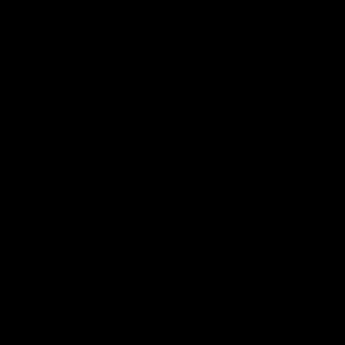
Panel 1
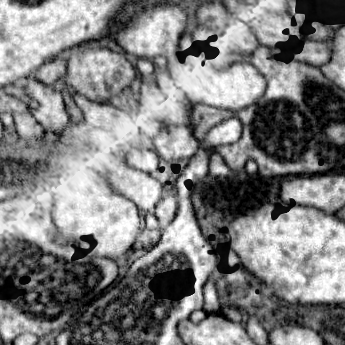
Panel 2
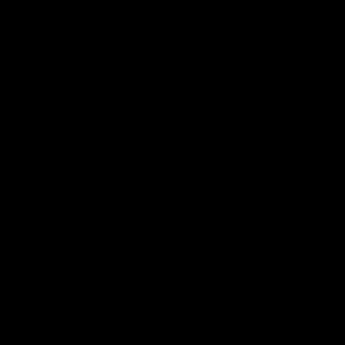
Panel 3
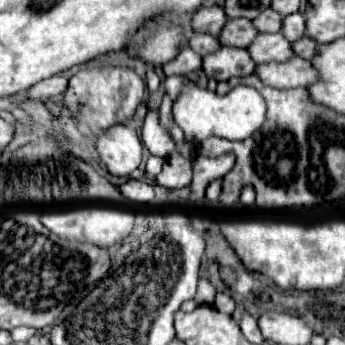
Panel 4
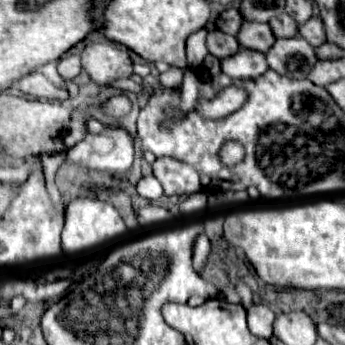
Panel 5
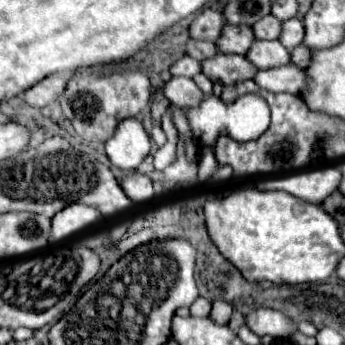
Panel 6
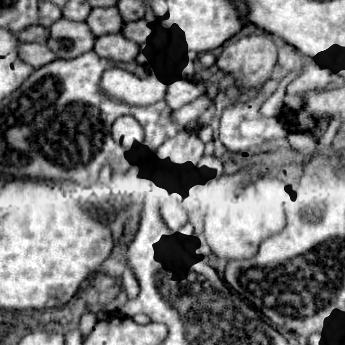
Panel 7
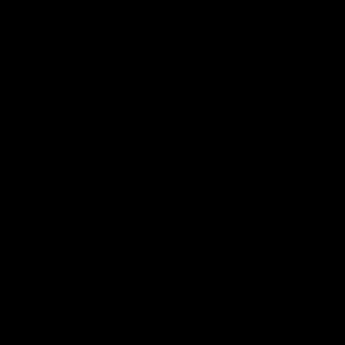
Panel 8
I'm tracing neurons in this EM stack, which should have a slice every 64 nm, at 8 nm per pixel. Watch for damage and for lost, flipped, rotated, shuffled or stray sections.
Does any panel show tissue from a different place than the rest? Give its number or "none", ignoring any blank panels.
none

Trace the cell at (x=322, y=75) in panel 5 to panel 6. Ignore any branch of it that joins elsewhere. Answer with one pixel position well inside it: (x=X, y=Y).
(x=289, y=79)

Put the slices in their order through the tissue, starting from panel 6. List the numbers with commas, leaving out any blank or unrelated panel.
6, 4, 2, 7, 5

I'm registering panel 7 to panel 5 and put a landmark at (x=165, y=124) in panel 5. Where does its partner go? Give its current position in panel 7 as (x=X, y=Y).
(x=190, y=106)

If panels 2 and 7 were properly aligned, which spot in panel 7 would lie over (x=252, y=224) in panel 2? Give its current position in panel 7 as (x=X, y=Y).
(x=90, y=228)

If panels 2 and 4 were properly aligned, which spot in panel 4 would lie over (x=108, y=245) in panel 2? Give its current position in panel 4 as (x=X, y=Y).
(x=101, y=228)

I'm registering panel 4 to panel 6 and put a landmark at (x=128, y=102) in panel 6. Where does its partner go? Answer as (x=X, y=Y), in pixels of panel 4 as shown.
(x=125, y=108)

